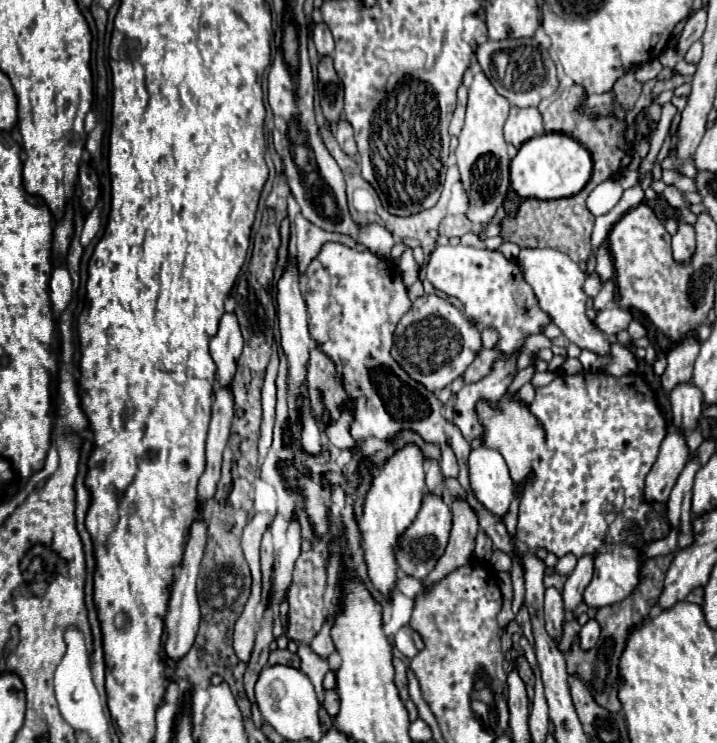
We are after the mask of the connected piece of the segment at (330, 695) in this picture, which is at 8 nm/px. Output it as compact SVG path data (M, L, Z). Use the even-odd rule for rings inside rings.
M326 691L326 699L324 699L324 707L328 711L328 715L334 719L340 711L340 697L336 695L336 691Z

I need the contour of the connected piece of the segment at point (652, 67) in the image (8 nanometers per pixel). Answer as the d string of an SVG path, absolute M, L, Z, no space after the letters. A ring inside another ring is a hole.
M652 59L652 61L644 63L644 65L640 65L634 75L636 75L638 81L646 83L646 81L650 81L650 79L656 79L656 75L658 75L660 71L662 71L662 63L660 63L658 59Z

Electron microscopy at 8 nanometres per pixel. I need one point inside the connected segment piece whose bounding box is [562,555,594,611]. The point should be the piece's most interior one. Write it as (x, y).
(572, 594)

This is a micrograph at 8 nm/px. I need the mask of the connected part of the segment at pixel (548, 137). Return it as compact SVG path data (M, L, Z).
M562 132L544 133L528 139L510 163L510 183L520 197L562 199L584 189L590 179L590 153Z

